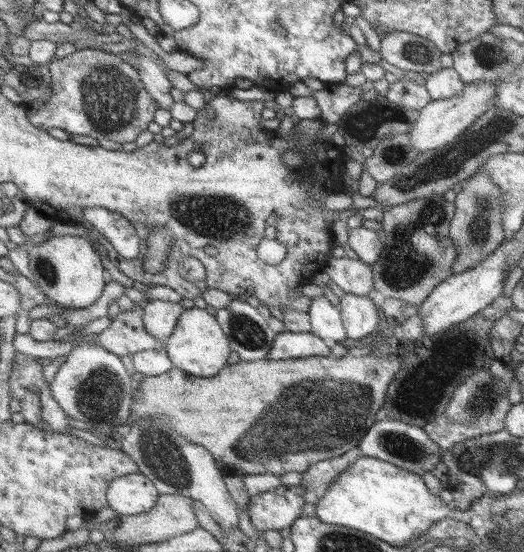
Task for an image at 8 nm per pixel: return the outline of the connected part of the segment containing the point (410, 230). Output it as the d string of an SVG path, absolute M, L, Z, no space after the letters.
M432 195L410 203L384 209L382 229L385 233L383 250L378 261L372 265L373 289L384 297L399 299L404 305L414 305L417 309L426 301L430 292L453 275L453 265L457 258L454 240L449 236L449 225L455 214L455 203L449 203L444 195Z

